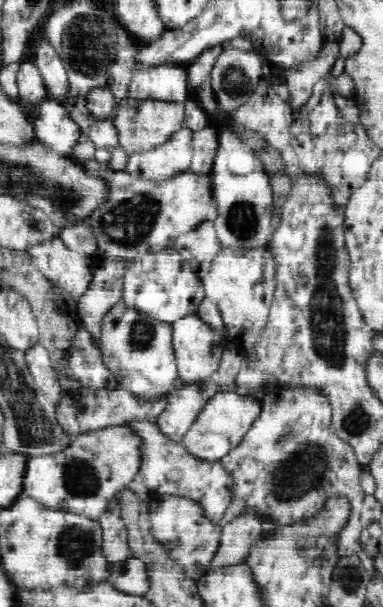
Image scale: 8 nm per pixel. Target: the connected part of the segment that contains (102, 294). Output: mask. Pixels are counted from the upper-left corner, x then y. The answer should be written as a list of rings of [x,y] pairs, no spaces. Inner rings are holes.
[[[104,258],[87,292],[78,298],[80,323],[95,335],[97,345],[103,316],[122,298],[125,266],[121,259]]]

